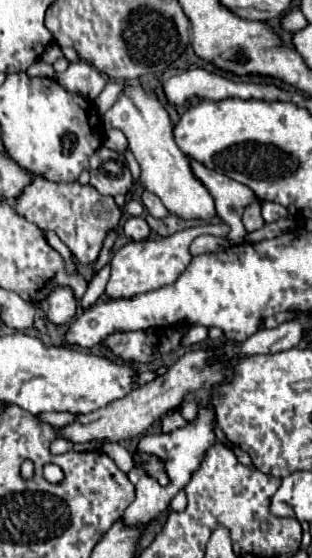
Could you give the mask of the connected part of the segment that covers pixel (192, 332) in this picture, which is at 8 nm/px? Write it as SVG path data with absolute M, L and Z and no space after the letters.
M193 326L183 336L181 346L190 346L202 342L208 338L208 328L203 326Z

